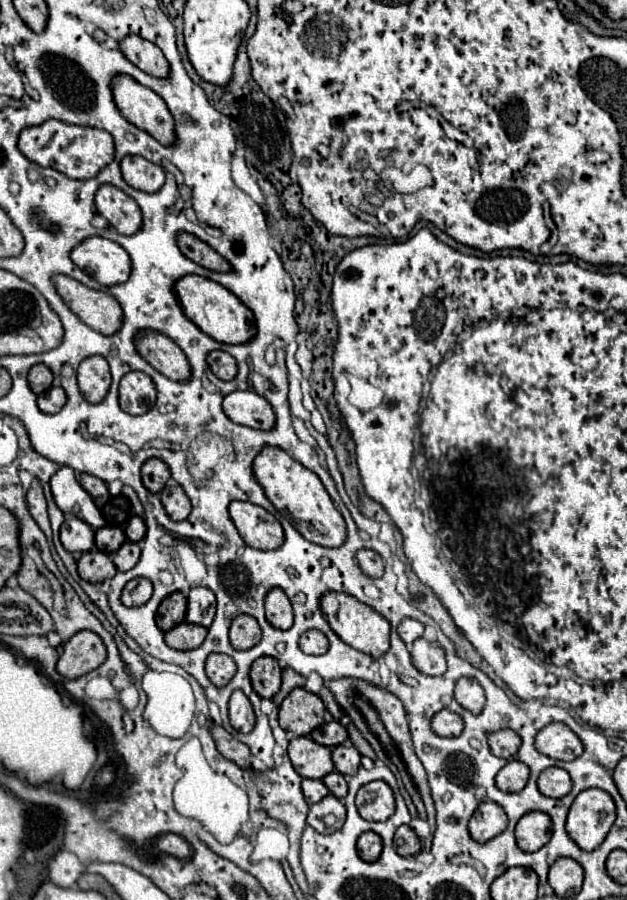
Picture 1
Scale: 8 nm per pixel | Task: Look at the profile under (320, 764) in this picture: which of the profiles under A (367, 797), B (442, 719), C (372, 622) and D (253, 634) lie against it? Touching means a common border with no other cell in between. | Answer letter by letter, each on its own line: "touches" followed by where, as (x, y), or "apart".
A: apart
B: apart
C: apart
D: apart

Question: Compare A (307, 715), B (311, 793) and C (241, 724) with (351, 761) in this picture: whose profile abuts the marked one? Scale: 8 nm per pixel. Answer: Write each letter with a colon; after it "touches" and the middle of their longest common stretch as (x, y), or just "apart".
A: apart
B: apart
C: apart

